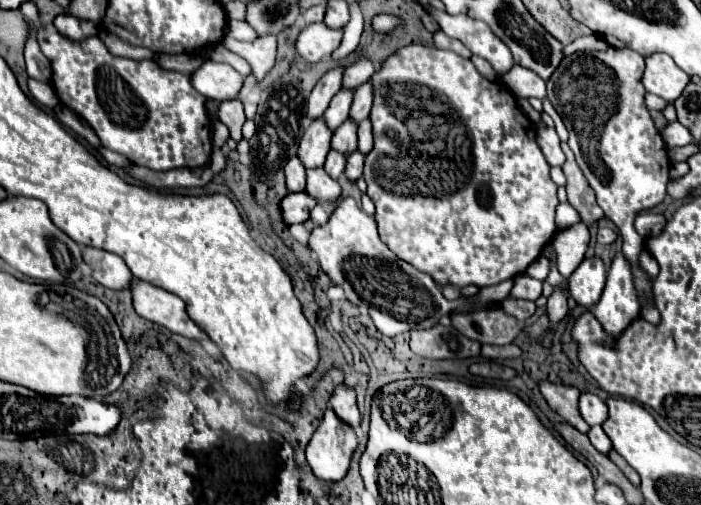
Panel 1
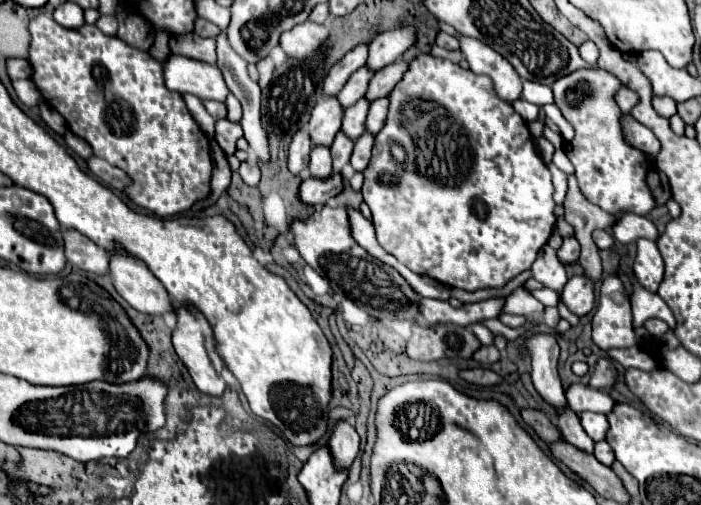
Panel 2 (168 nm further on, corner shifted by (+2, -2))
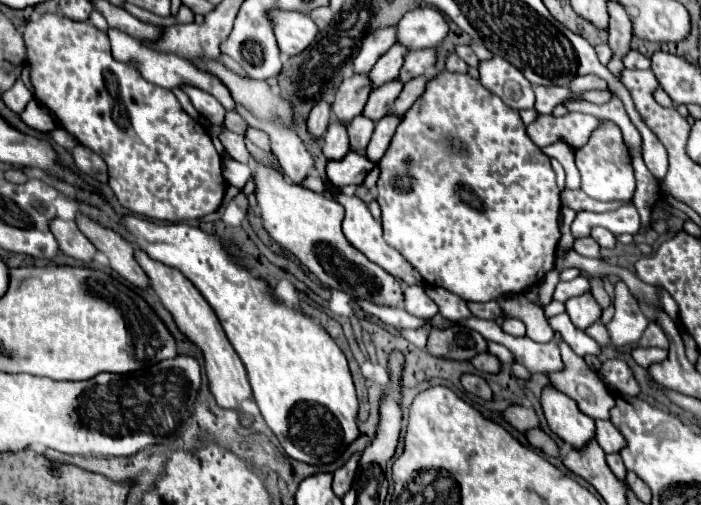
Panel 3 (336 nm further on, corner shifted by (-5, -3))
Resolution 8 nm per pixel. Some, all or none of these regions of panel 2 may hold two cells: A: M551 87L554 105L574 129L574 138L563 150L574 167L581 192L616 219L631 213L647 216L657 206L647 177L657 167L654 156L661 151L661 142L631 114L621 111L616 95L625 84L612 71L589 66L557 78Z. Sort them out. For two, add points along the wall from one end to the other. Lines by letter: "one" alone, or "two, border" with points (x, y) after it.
A: two, border (624, 114), (622, 123), (625, 138), (631, 144), (653, 157)

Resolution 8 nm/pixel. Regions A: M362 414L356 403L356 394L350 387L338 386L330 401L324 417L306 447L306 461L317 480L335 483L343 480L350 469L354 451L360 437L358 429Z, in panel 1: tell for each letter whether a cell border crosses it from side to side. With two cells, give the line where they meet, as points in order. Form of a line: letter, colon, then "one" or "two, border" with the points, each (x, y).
A: two, border (328, 408), (340, 420), (357, 431)

